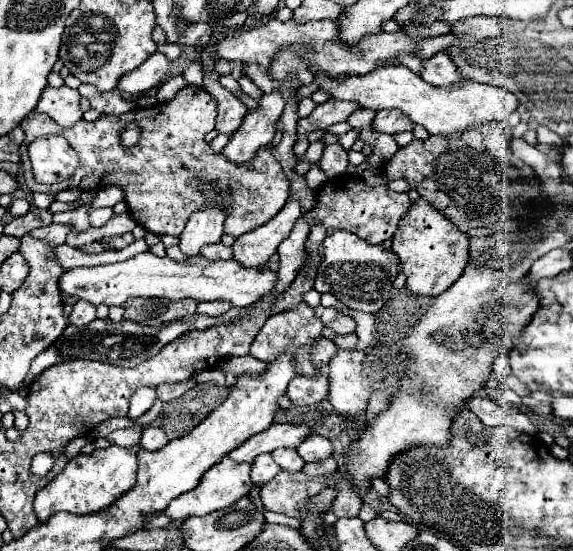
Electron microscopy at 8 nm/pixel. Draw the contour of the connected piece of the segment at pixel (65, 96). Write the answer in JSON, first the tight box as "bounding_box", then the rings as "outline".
{"bounding_box":[35,87,83,127],"outline":[[[47,87],[35,111],[47,113],[53,121],[57,121],[63,127],[71,127],[83,117],[83,111],[79,107],[79,93],[77,89],[69,87],[59,87],[59,89]]]}

